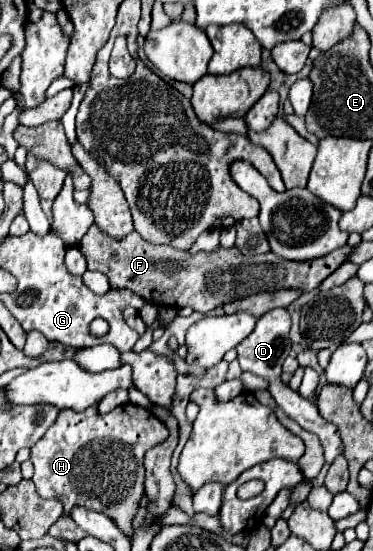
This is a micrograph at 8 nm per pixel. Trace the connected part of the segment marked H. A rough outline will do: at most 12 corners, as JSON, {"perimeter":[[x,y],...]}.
{"perimeter":[[130,403],[60,409],[30,449],[64,515],[84,505],[132,531],[144,453],[166,437]]}

